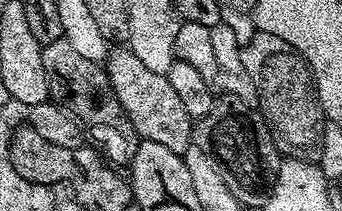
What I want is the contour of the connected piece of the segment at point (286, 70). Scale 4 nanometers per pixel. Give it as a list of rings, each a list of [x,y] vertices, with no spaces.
[[[256,31],[255,36],[249,38],[249,42],[241,47],[241,63],[245,65],[245,70],[249,70],[249,78],[253,78],[258,111],[263,113],[263,118],[267,121],[267,129],[271,131],[280,157],[319,161],[325,117],[323,107],[319,105],[319,95],[315,92],[315,81],[311,79],[311,66],[303,59],[303,55],[295,52],[289,42],[281,42],[277,34]]]

